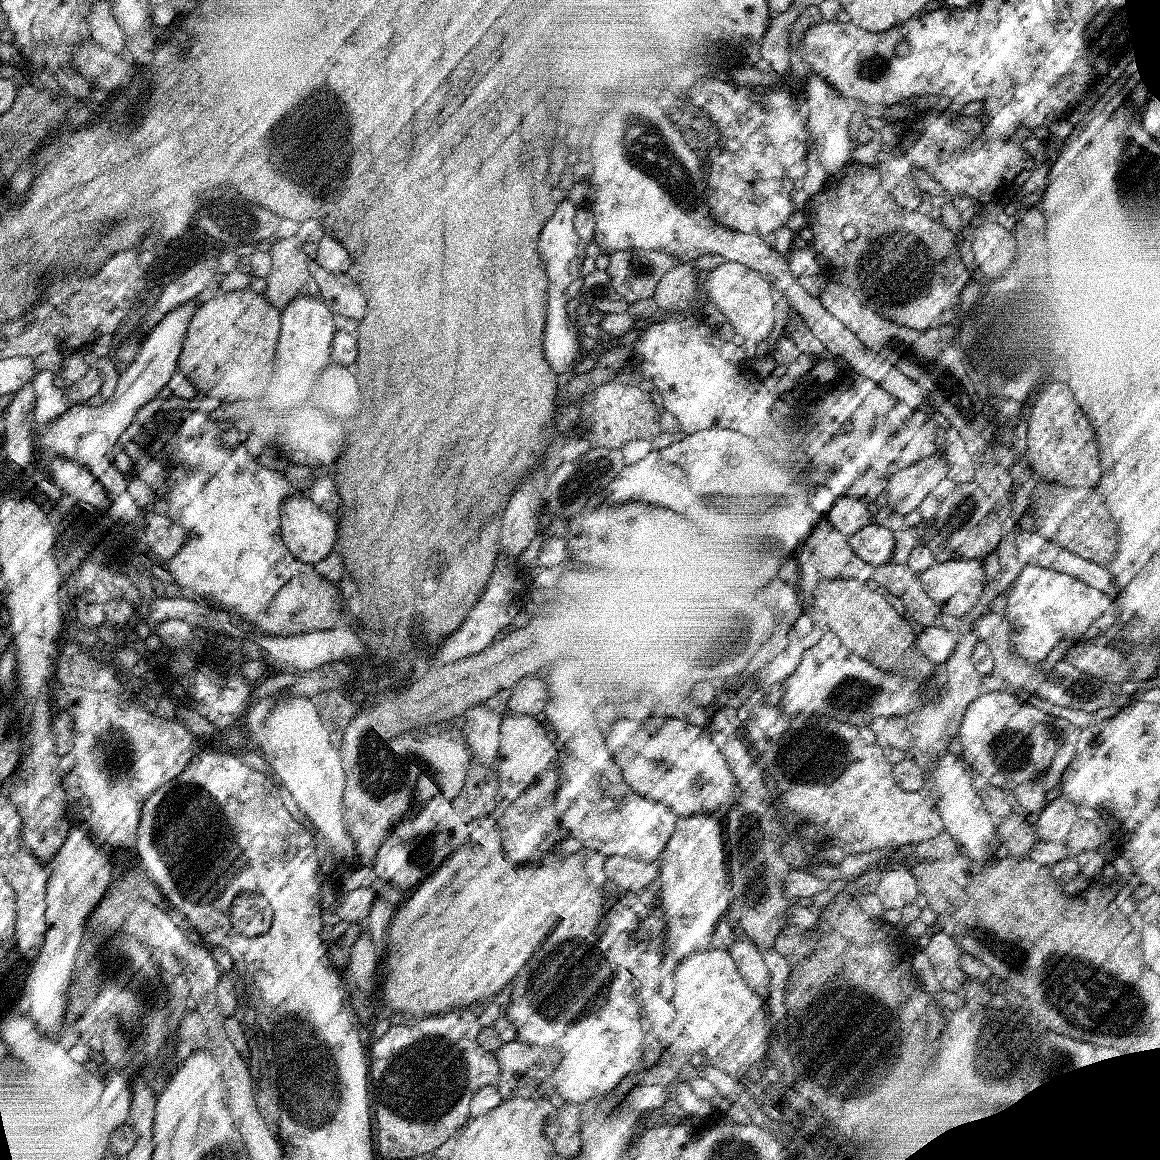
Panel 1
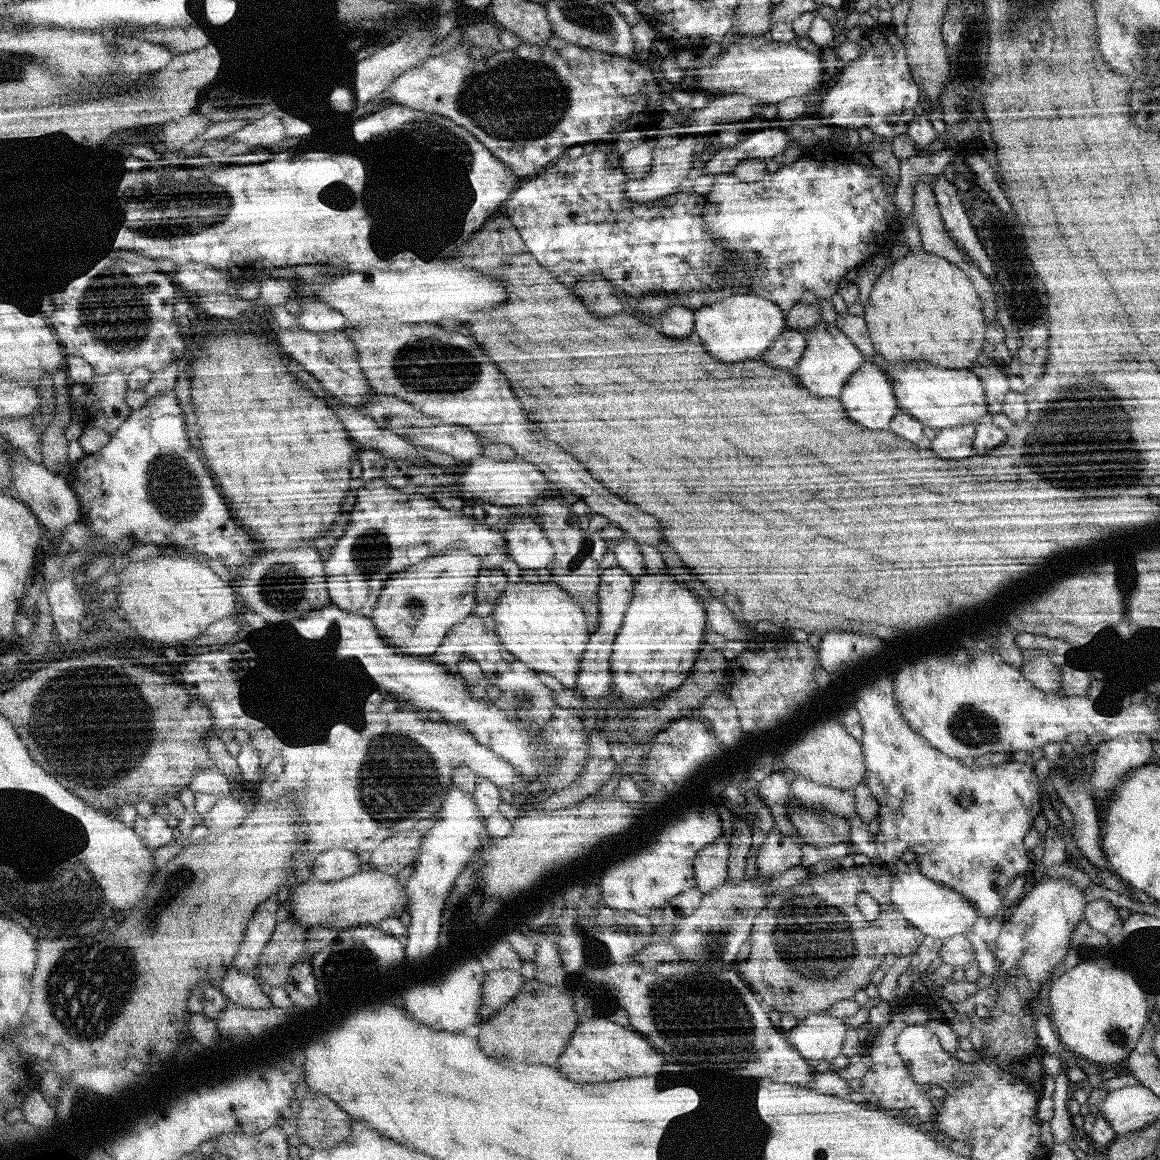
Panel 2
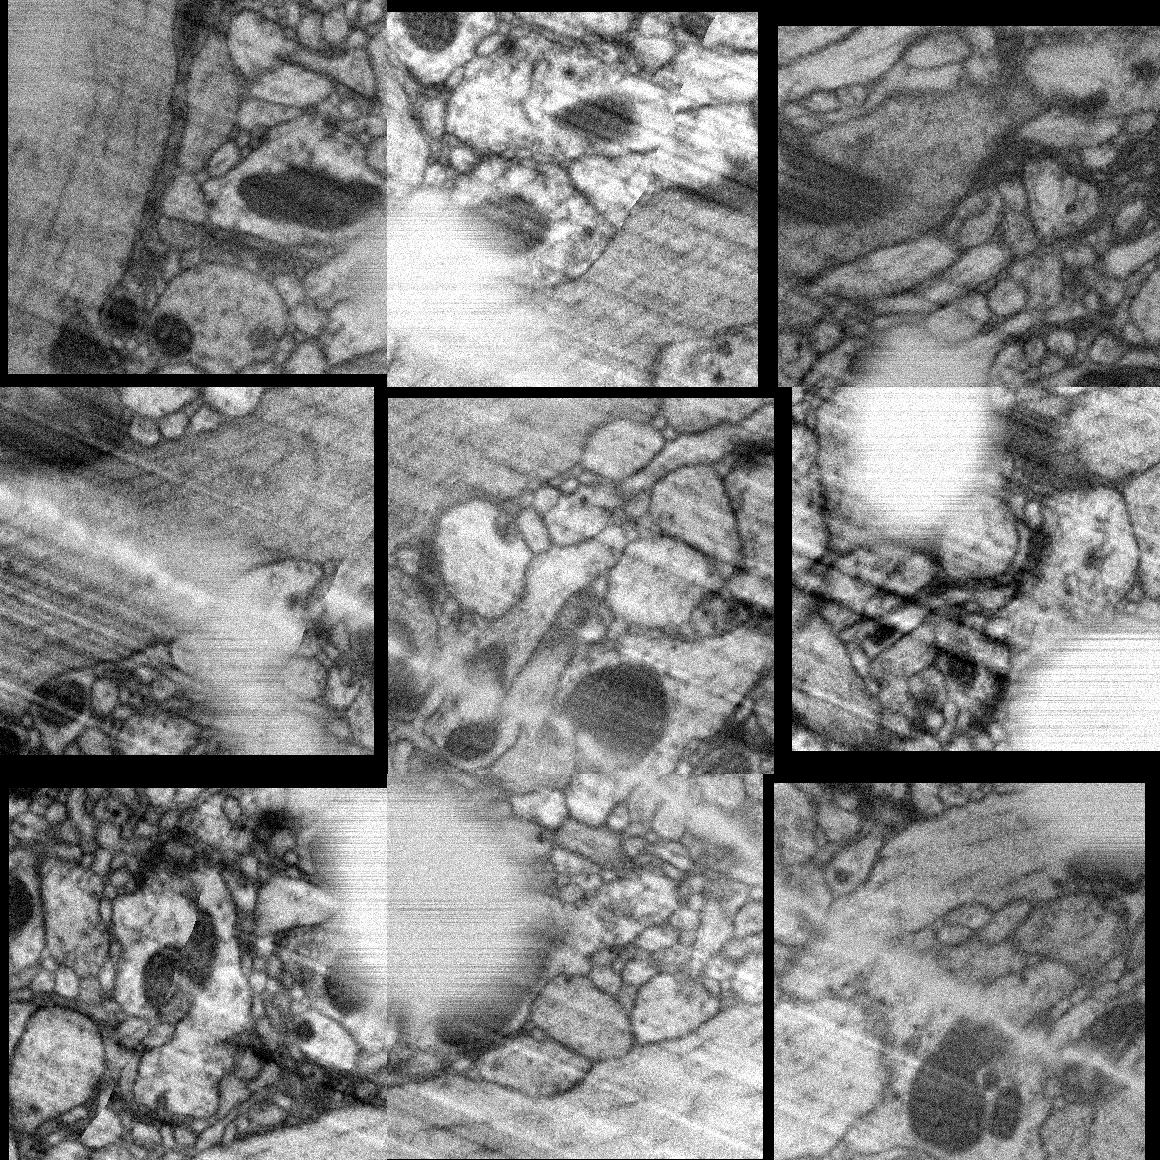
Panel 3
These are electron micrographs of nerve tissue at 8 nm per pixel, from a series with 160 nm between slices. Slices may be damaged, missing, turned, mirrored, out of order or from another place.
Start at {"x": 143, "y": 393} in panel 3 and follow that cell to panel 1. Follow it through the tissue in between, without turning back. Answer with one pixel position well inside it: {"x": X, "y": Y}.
{"x": 304, "y": 351}

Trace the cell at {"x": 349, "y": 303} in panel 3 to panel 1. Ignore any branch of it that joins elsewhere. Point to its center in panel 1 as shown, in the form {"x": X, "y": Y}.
{"x": 310, "y": 534}

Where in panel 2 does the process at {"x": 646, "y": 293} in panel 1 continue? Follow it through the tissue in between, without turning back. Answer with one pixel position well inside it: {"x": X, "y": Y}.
{"x": 977, "y": 852}

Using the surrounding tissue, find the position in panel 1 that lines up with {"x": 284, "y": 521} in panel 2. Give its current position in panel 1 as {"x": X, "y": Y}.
{"x": 606, "y": 901}

